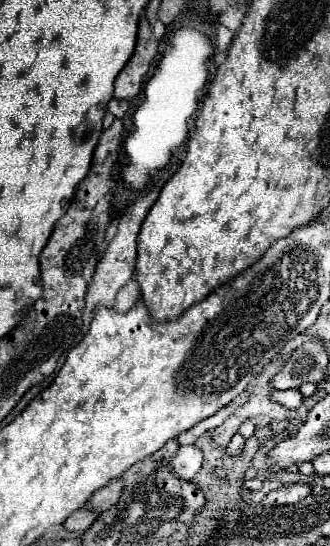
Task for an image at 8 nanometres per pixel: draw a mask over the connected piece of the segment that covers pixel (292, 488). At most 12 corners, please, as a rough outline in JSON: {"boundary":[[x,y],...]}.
{"boundary":[[291,483],[271,491],[263,507],[291,505],[311,493],[307,483]]}

